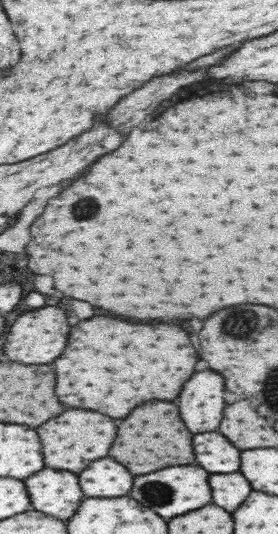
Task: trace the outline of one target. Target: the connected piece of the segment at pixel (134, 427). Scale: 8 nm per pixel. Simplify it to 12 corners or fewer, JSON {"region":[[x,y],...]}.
{"region":[[173,402],[117,422],[109,456],[131,474],[193,460]]}

